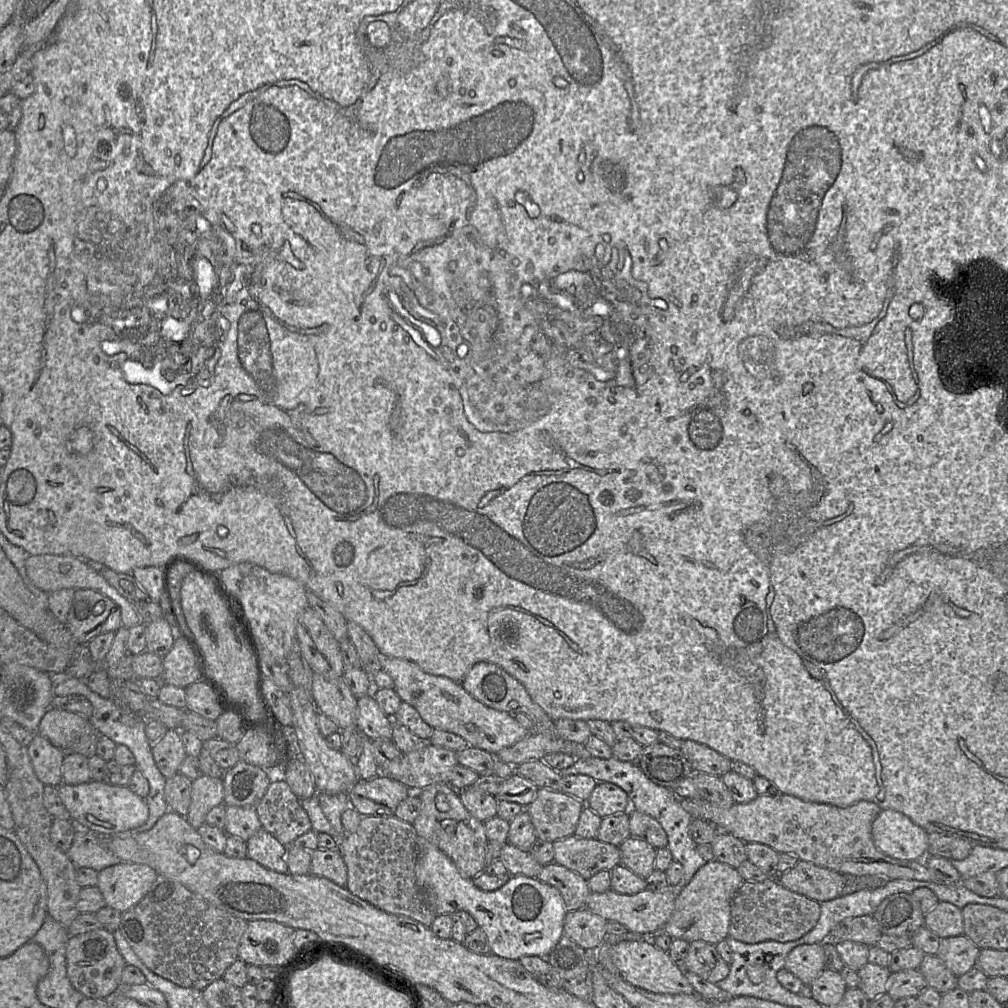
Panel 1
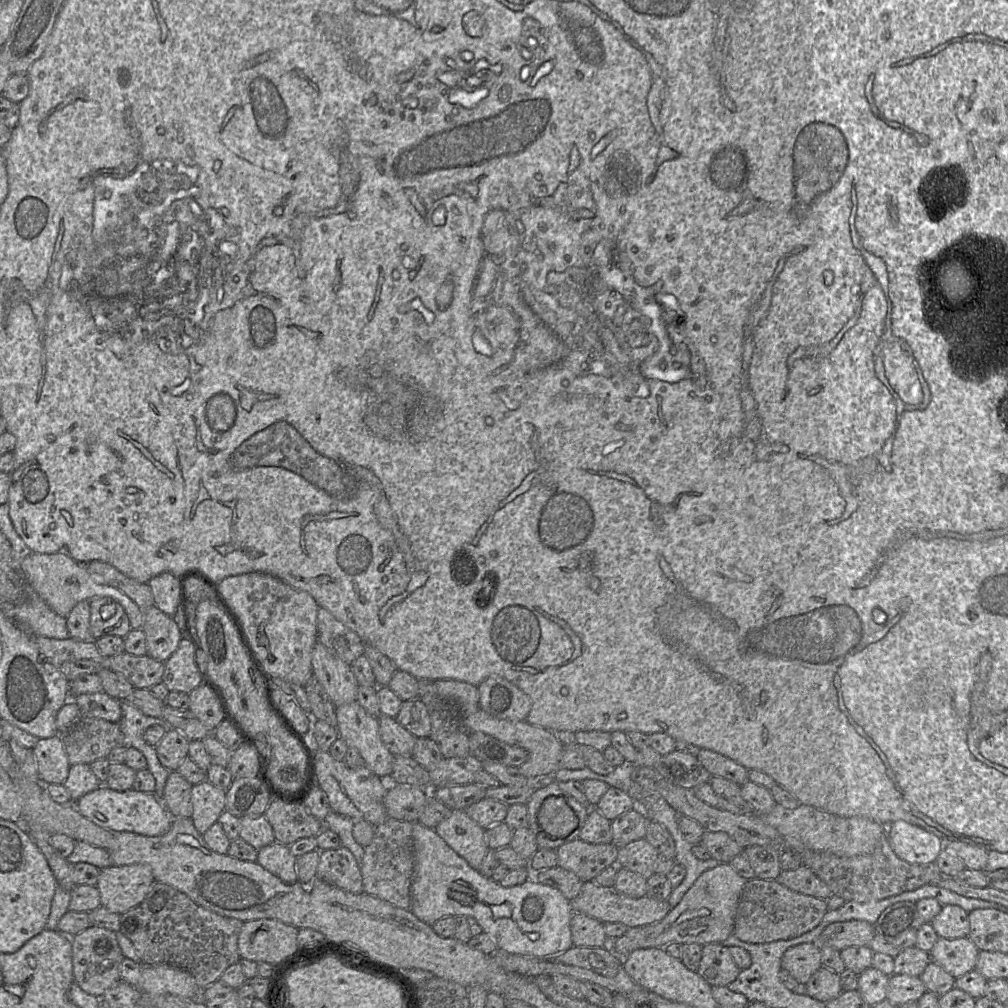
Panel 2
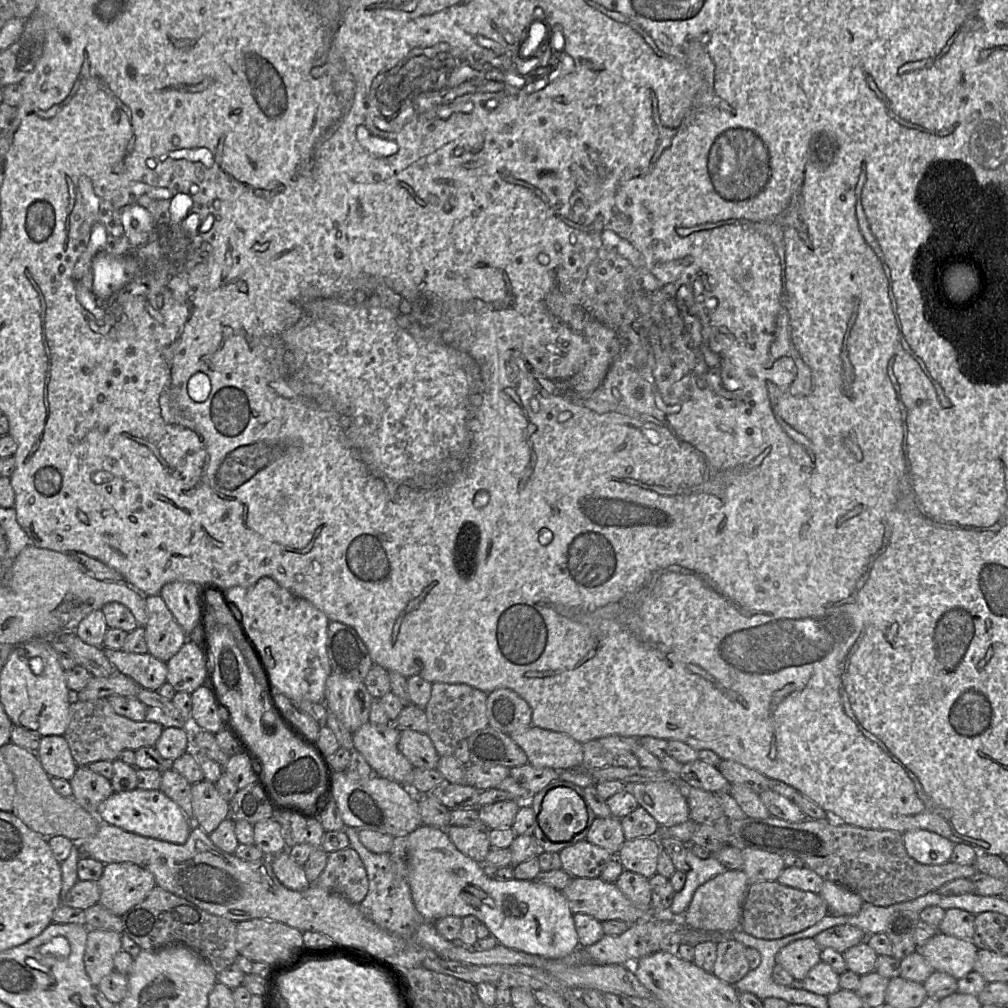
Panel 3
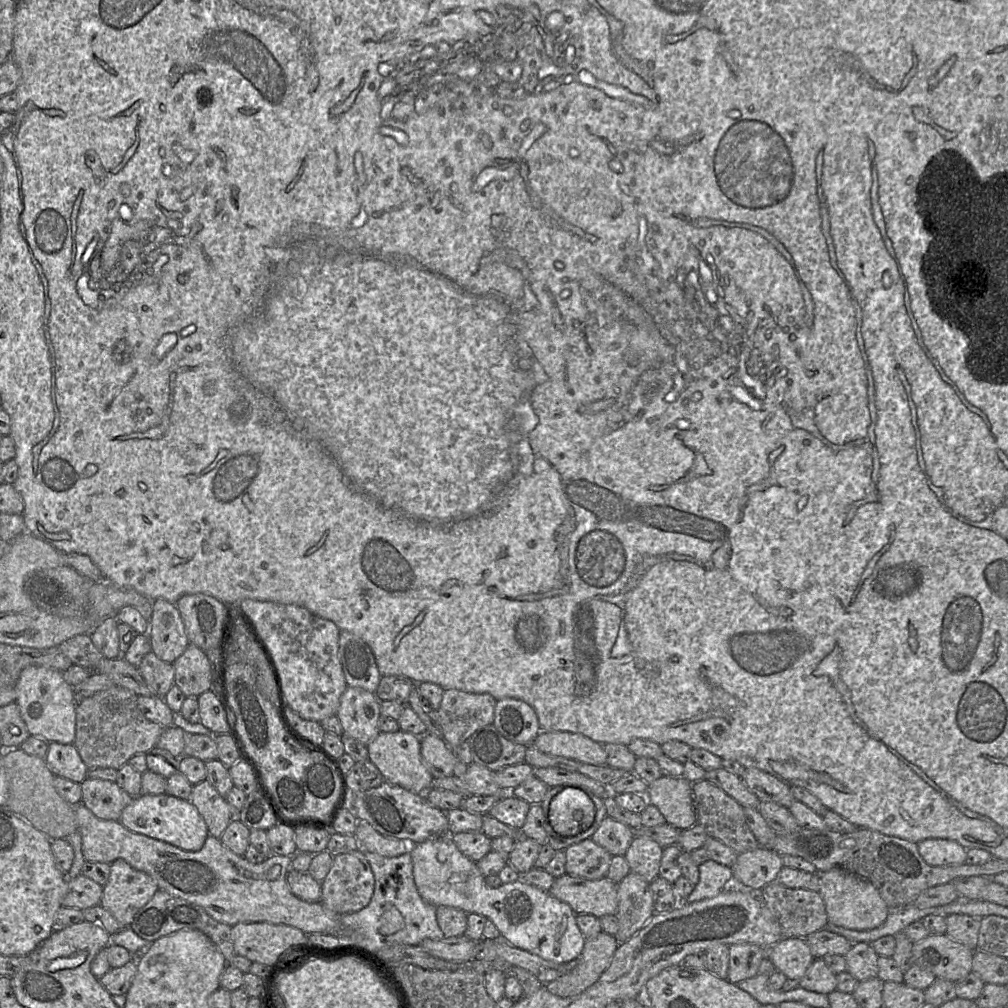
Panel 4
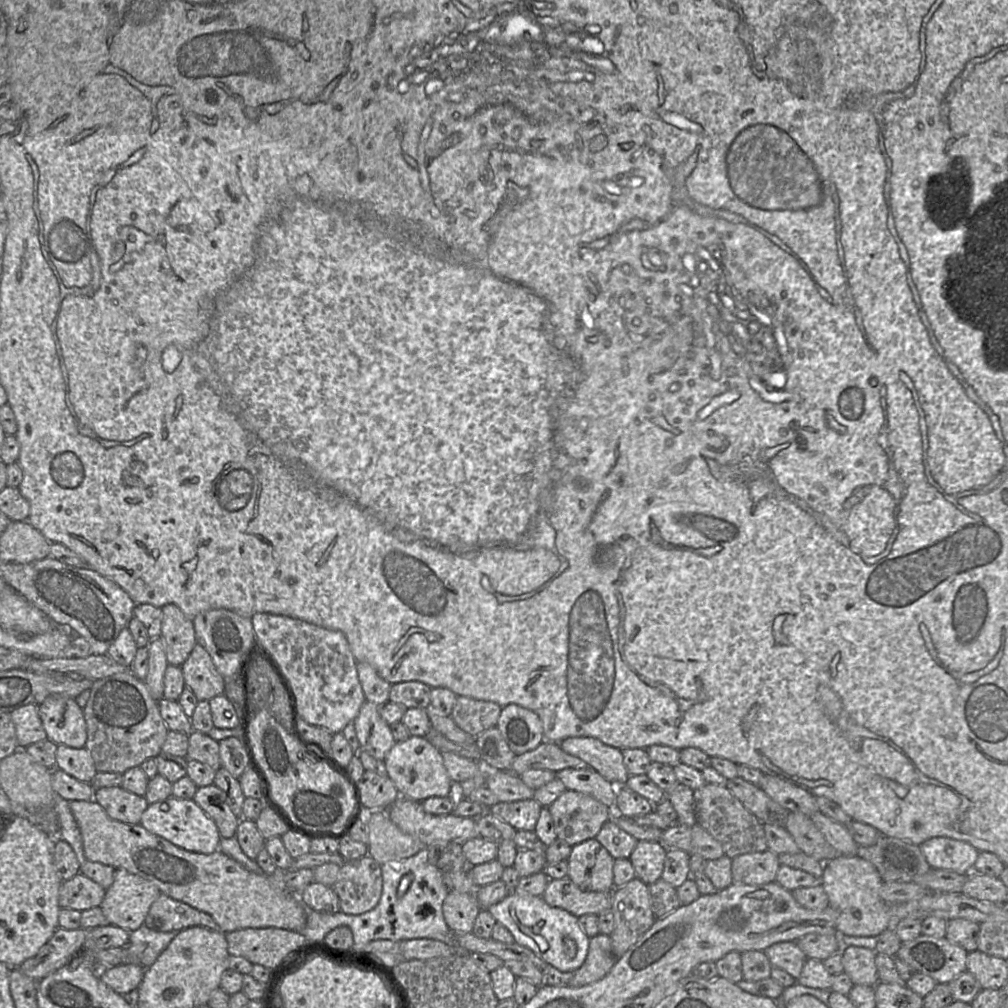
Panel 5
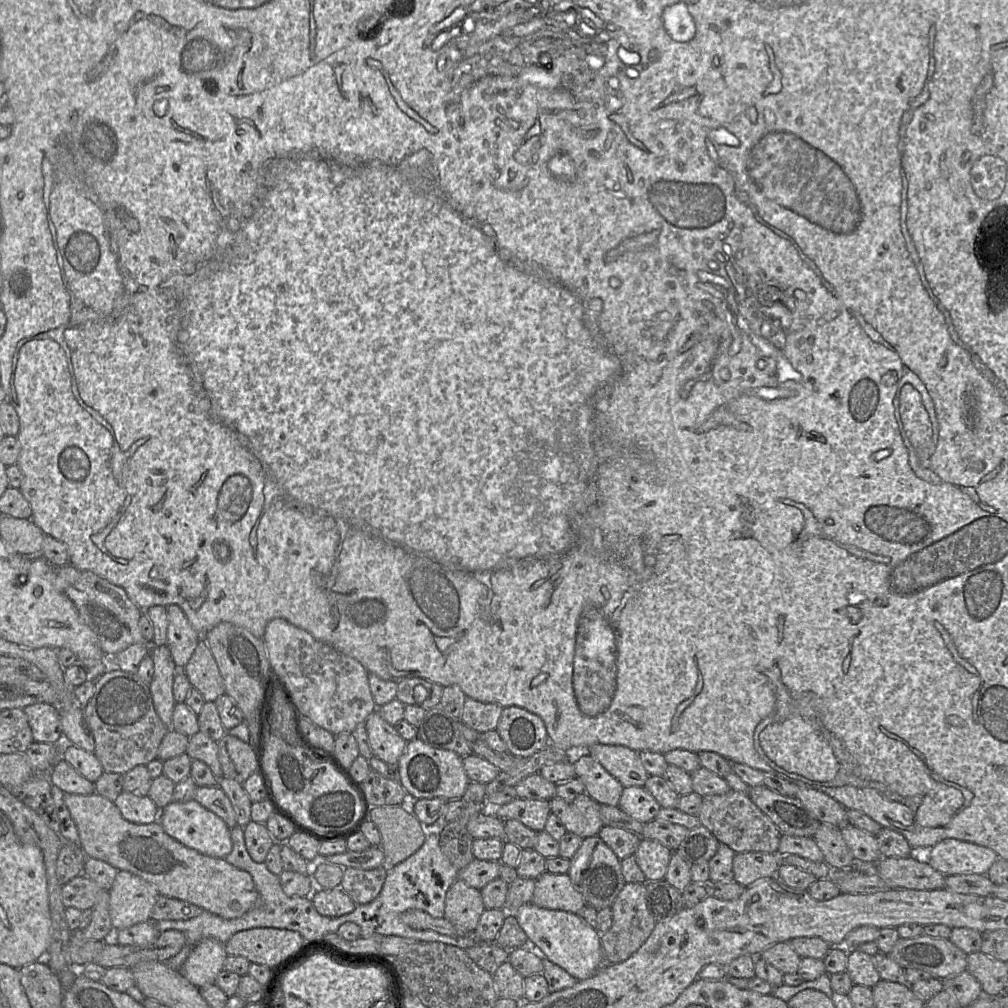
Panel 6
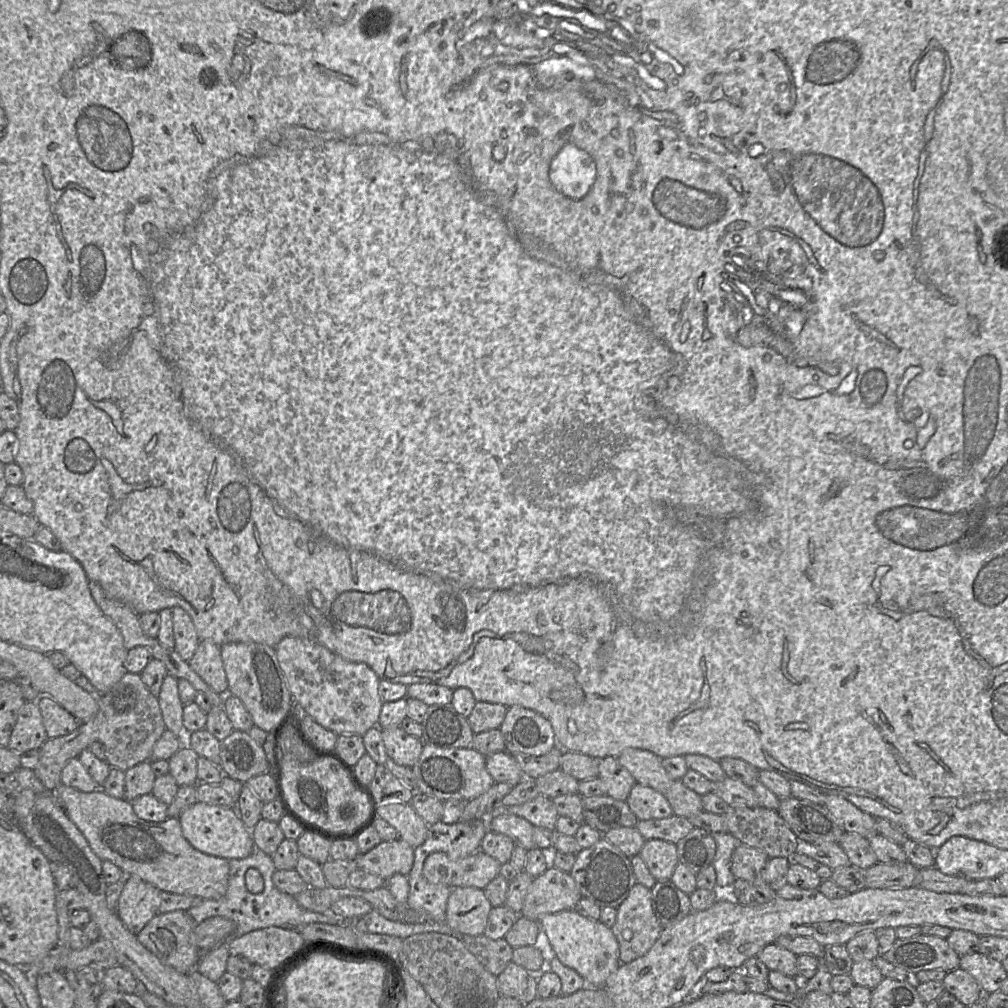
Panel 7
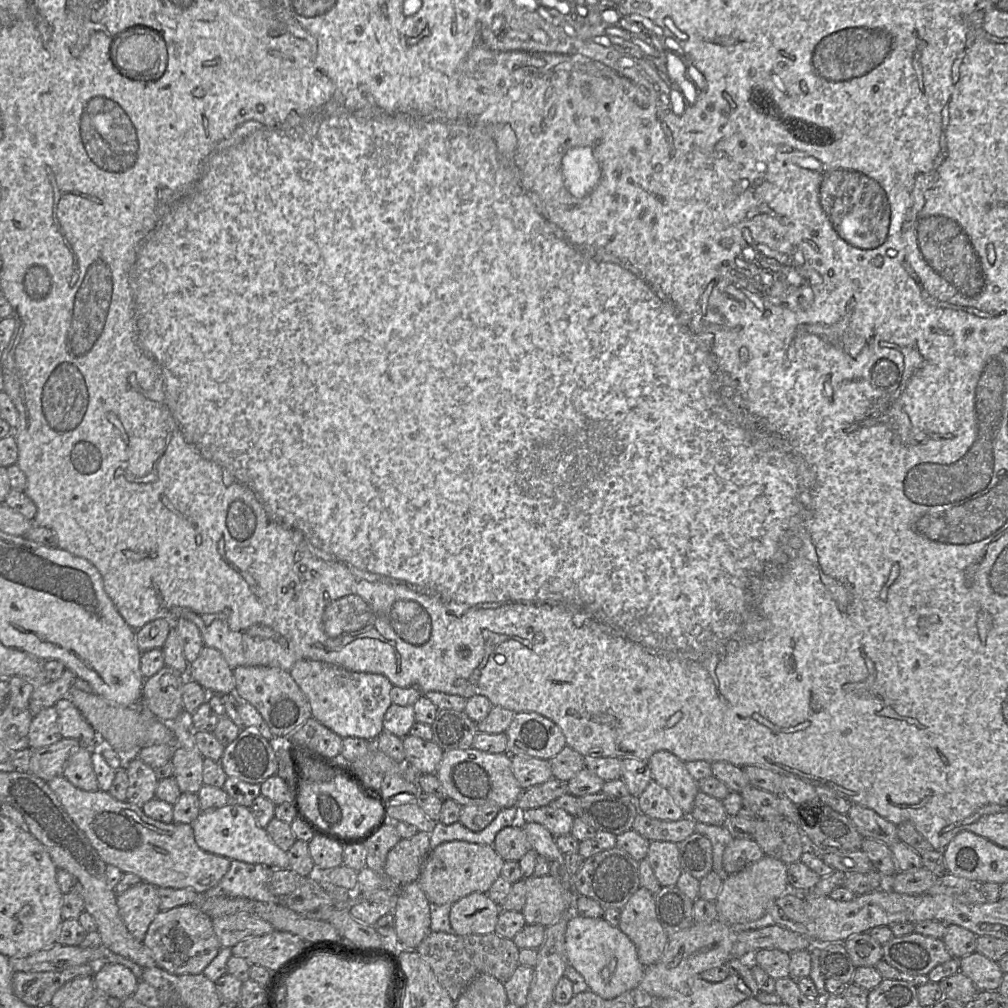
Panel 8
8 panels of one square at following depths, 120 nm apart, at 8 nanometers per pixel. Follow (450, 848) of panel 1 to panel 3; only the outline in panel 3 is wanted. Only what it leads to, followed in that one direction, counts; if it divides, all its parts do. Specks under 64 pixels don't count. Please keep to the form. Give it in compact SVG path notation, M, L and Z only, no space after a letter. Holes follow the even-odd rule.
M449 826L446 833L455 847L477 863L485 863L491 848L488 830L479 830L467 826Z

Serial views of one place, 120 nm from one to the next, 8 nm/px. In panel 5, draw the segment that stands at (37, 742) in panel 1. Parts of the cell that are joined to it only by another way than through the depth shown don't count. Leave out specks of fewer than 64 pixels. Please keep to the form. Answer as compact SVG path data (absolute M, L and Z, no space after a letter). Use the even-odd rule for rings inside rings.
M64 744L57 745L55 768L86 783L91 783L97 773L88 750L85 748L71 748Z

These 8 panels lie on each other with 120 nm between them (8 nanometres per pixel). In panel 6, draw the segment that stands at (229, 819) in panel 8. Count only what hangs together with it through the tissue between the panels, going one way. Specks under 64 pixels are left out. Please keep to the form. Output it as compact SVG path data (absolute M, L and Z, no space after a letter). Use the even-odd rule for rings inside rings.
M195 799L172 801L160 809L158 822L170 837L204 855L225 858L232 851L231 829L219 816L204 808Z

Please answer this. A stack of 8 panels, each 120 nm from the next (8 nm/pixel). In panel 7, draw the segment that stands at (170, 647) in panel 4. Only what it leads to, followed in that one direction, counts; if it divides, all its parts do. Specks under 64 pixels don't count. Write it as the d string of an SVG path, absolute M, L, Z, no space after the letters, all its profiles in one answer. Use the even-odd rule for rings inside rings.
M180 606L171 609L174 633L174 650L180 657L189 661L194 655L199 638L189 614Z

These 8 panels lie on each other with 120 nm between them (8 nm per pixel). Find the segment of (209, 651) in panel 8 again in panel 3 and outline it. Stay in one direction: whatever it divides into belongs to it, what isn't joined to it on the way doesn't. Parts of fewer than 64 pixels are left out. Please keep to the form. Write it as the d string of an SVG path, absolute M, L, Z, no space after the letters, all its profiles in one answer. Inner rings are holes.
M187 639L180 650L167 661L166 681L176 692L191 694L207 684L206 659L202 647Z

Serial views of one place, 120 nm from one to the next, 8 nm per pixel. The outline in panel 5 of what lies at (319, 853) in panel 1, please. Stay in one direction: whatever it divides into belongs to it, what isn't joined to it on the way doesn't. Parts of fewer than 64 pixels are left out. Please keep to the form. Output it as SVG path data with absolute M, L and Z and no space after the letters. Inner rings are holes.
M369 855L345 861L332 886L339 899L340 911L360 915L372 910L382 893L381 865Z

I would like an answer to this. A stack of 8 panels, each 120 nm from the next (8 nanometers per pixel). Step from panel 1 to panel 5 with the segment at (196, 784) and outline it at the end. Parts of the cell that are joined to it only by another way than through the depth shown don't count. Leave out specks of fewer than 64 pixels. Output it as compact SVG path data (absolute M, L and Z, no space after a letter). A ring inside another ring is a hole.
M214 784L199 787L193 800L215 822L221 838L235 836L240 818L233 814L220 788Z

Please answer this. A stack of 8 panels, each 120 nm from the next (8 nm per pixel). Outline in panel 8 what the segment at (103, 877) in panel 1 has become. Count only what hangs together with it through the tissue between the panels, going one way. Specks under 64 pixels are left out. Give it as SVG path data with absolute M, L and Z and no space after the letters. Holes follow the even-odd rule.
M142 881L117 894L116 902L129 932L143 942L149 925L160 911L157 887Z

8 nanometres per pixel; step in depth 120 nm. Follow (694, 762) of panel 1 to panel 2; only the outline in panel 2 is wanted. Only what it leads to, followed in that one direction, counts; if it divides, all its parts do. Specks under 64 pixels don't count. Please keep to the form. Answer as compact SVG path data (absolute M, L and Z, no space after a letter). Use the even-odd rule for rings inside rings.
M701 748L697 758L712 776L723 777L739 785L749 780L747 768L713 750Z

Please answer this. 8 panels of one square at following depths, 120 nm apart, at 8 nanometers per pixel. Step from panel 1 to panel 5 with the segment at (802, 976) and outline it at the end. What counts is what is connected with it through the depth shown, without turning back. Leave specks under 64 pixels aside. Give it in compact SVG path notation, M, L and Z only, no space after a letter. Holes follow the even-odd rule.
M795 941L779 942L763 951L771 965L783 969L796 980L800 977L807 956Z

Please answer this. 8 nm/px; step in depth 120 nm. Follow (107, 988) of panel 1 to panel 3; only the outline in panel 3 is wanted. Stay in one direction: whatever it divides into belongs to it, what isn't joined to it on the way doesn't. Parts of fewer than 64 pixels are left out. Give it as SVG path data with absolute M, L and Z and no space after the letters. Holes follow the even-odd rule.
M89 930L84 953L85 970L94 987L114 971L114 957L122 949L121 934Z

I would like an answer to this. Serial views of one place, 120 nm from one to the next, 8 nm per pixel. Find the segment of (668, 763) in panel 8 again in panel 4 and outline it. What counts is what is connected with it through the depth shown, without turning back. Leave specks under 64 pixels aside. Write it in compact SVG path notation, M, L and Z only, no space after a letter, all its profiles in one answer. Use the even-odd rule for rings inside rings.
M541 731L530 745L552 756L597 766L606 765L603 745L579 733Z

